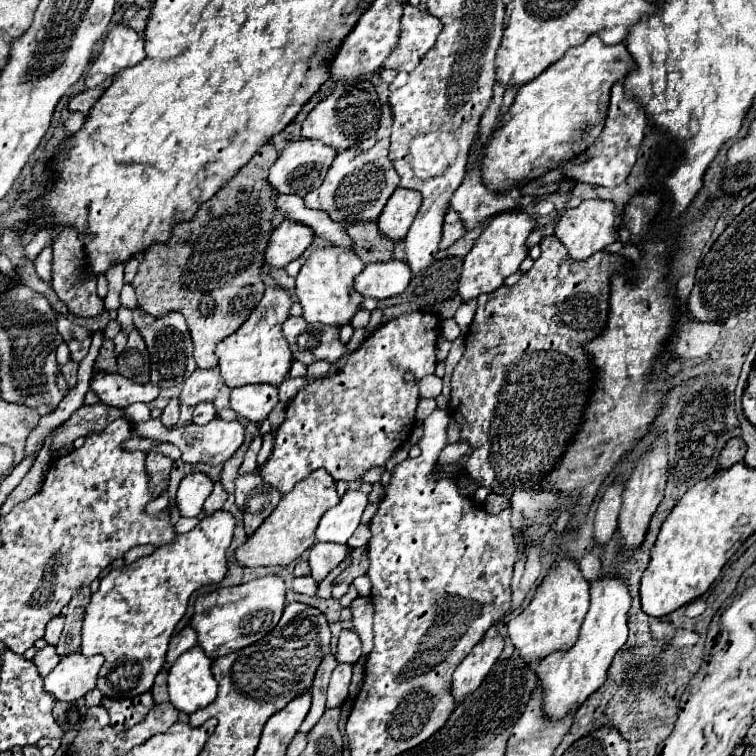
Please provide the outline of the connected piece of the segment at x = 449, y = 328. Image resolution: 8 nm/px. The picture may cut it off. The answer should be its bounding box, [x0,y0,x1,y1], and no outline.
[442,318,460,340]

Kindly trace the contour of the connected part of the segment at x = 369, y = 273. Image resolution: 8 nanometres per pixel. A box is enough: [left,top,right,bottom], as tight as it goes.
[354,260,412,300]

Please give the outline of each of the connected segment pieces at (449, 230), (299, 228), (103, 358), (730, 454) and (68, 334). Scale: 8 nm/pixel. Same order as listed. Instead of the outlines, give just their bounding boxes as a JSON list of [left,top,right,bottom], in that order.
[[440,210,466,250],[266,220,314,268],[94,340,118,372],[718,438,746,468],[56,314,92,362]]

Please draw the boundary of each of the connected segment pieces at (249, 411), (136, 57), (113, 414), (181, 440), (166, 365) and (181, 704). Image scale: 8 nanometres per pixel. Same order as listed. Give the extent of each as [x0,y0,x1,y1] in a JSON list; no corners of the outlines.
[[230,384,278,422],[86,24,144,88],[50,404,124,452],[168,418,244,464],[132,308,196,388],[168,646,216,714]]

